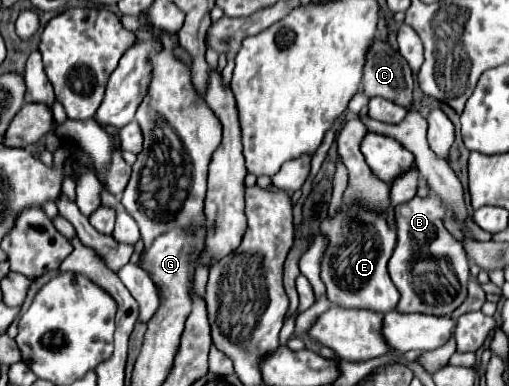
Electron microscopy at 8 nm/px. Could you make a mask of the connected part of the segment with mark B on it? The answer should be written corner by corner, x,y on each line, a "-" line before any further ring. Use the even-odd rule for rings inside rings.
436,196
428,198
412,198
410,202
398,204
394,208
396,224
398,224
398,244
396,250
388,262
388,272
394,282
394,286
400,292
400,302
396,306
398,312
420,312
420,314
432,314
432,316
448,316
452,314
468,296
468,278
470,278
470,264
468,256
464,252
464,246
444,228
442,218
446,210

